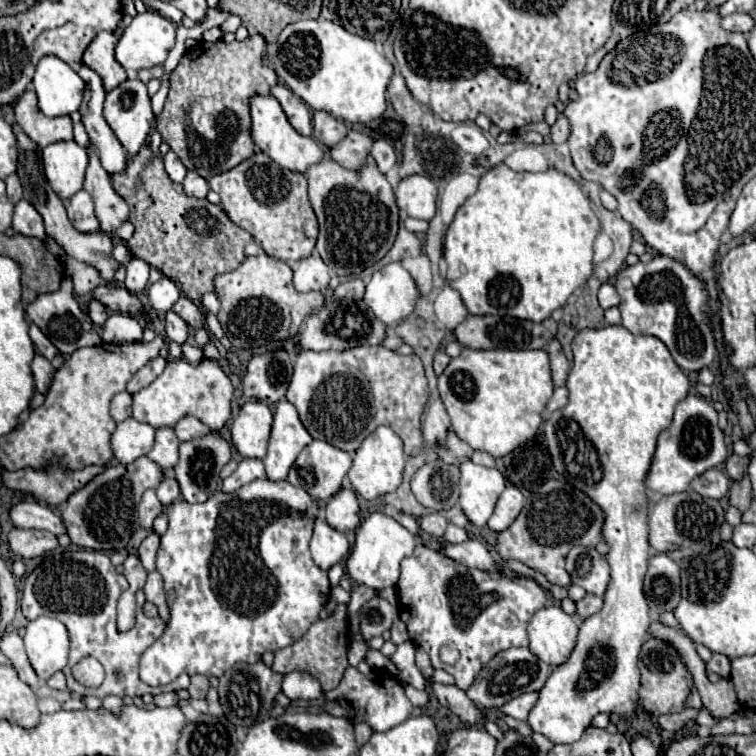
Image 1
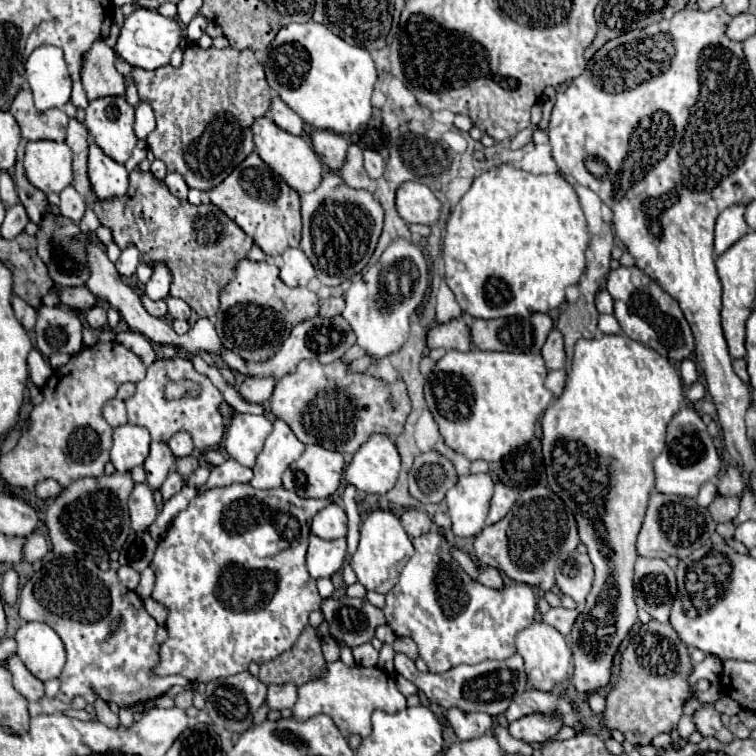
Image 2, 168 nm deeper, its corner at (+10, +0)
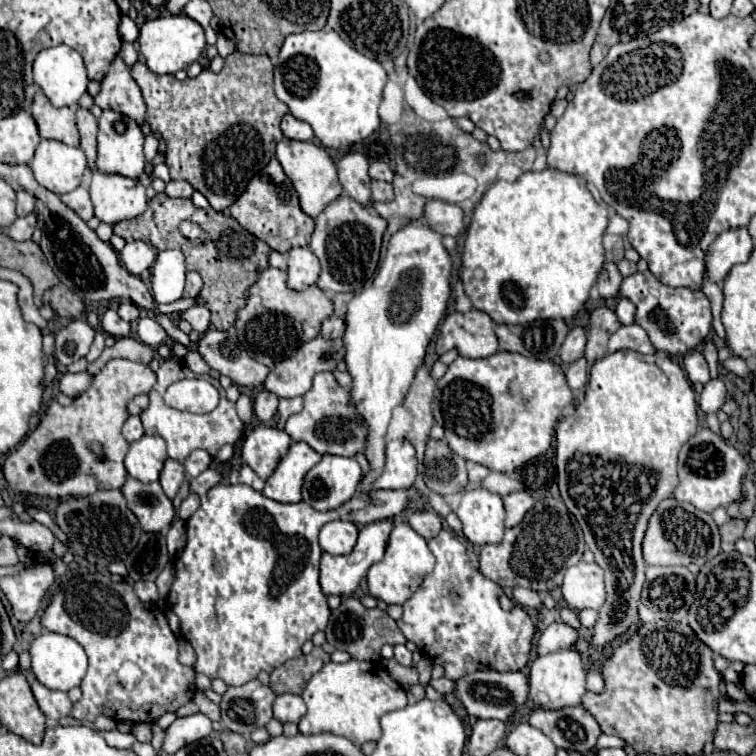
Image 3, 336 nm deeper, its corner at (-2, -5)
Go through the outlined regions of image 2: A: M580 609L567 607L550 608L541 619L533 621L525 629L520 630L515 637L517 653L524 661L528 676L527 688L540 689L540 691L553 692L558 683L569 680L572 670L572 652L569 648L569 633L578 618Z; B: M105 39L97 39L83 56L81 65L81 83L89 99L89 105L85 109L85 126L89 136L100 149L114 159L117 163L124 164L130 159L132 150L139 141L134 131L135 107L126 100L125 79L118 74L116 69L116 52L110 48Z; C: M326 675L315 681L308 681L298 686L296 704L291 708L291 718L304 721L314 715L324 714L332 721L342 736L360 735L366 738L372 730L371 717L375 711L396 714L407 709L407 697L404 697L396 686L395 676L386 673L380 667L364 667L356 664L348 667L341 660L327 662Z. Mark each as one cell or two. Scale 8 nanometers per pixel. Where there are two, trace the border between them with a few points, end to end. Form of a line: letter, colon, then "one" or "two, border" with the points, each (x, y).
A: two, border (540, 620), (555, 626), (567, 637)
B: two, border (124, 95), (100, 96), (89, 101)
C: one

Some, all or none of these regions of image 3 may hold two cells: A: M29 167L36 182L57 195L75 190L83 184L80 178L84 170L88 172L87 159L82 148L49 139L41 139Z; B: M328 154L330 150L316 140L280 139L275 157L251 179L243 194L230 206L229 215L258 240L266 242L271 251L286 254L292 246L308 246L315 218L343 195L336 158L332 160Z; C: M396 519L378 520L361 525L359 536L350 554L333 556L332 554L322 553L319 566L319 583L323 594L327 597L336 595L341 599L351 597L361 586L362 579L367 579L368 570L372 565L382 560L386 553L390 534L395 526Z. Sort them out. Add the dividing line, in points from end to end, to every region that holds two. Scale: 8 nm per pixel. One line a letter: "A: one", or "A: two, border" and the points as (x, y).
A: one
B: two, border (274, 157), (291, 181), (291, 185), (297, 193), (299, 207), (314, 219)
C: one

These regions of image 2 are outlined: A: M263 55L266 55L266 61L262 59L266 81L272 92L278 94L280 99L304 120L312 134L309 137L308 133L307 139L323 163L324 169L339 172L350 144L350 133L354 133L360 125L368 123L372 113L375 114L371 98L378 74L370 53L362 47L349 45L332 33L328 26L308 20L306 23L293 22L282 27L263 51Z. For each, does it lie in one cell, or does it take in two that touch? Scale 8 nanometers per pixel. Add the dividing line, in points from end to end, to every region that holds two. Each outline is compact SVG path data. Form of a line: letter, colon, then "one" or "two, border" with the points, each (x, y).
A: two, border (310, 129), (327, 128), (348, 137)

